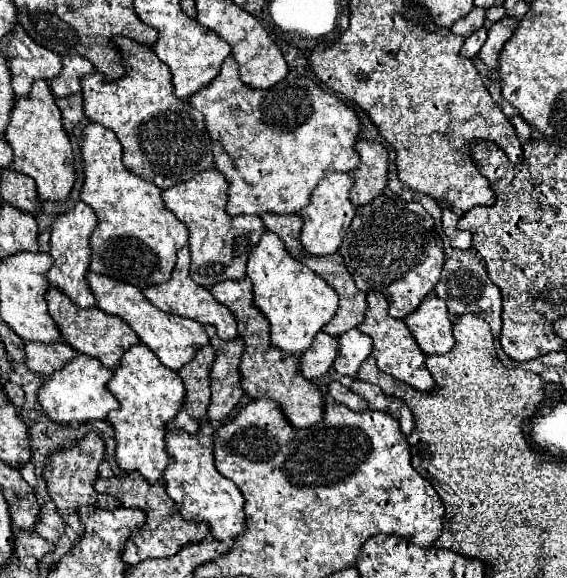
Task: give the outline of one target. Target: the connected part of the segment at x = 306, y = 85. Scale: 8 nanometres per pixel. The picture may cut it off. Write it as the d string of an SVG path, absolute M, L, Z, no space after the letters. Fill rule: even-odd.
M229 55L223 61L221 73L199 93L187 97L187 103L201 111L211 137L211 151L215 157L215 167L229 181L229 199L225 211L235 217L243 213L299 213L311 197L315 185L329 171L353 171L359 163L359 155L353 149L361 123L357 113L349 109L341 99L327 95L307 77L289 77L279 81L267 91L257 91L241 83L235 59Z

